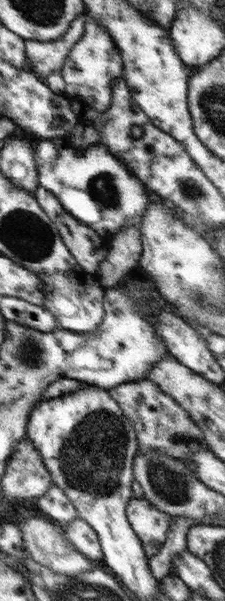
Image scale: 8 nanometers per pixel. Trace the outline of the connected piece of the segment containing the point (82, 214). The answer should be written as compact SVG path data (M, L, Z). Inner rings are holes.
M58 138L40 139L36 146L41 186L54 194L74 218L108 239L125 226L141 226L150 191L104 143L80 146Z

